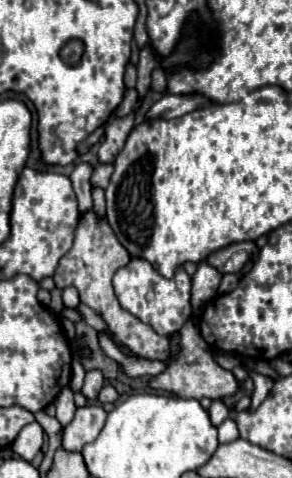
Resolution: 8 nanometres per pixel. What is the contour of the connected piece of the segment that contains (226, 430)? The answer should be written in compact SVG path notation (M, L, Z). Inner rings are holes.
M225 419L225 421L219 425L219 443L229 443L229 441L235 441L237 437L239 437L237 425L235 425L231 419Z

